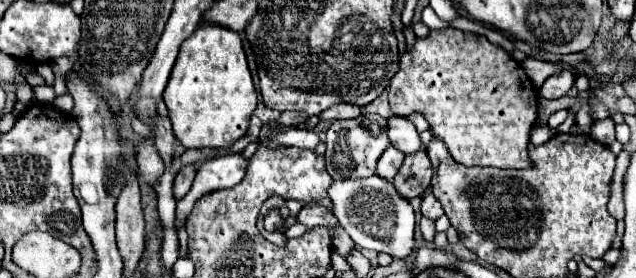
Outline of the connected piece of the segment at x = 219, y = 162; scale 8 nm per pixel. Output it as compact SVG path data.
M239 153L205 161L197 171L197 177L193 181L191 191L181 201L177 201L177 221L175 221L175 225L179 227L179 225L185 223L187 215L191 213L193 203L199 197L203 197L211 191L217 191L217 189L235 187L243 179L245 169L247 169L247 159L243 159Z

